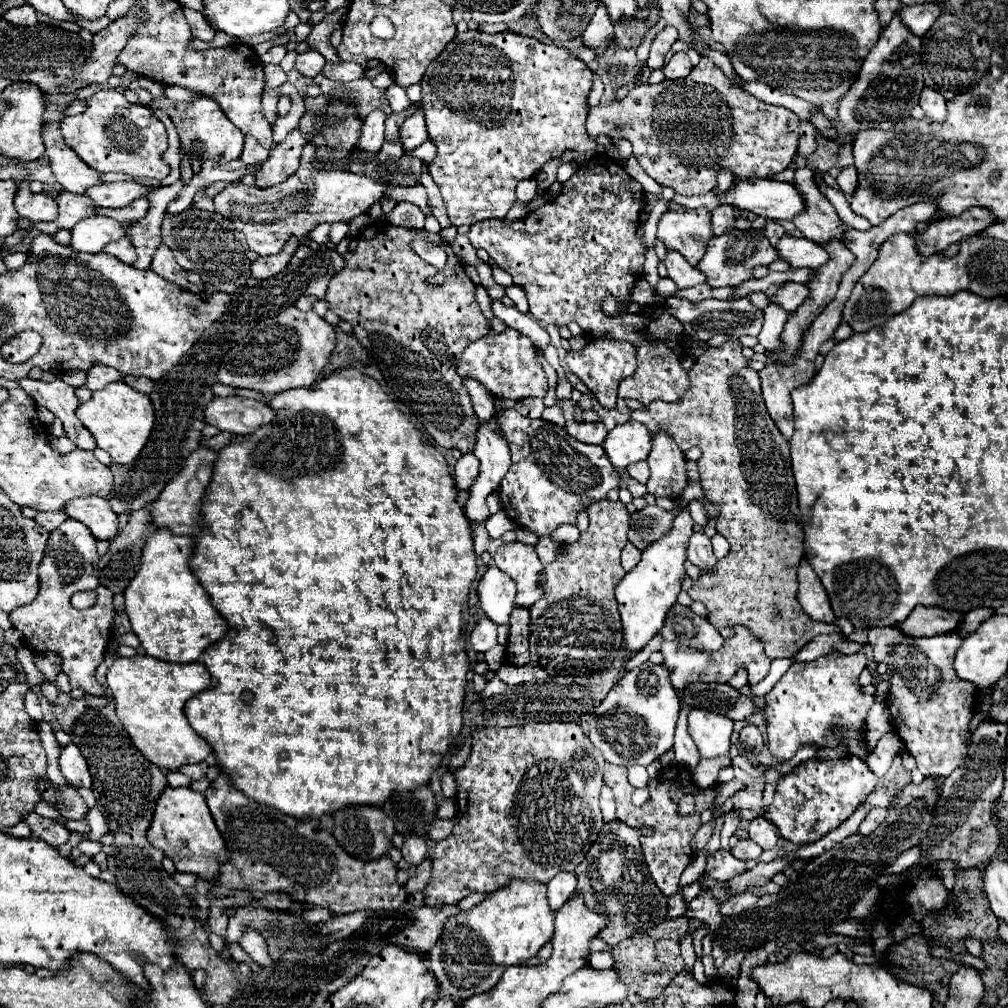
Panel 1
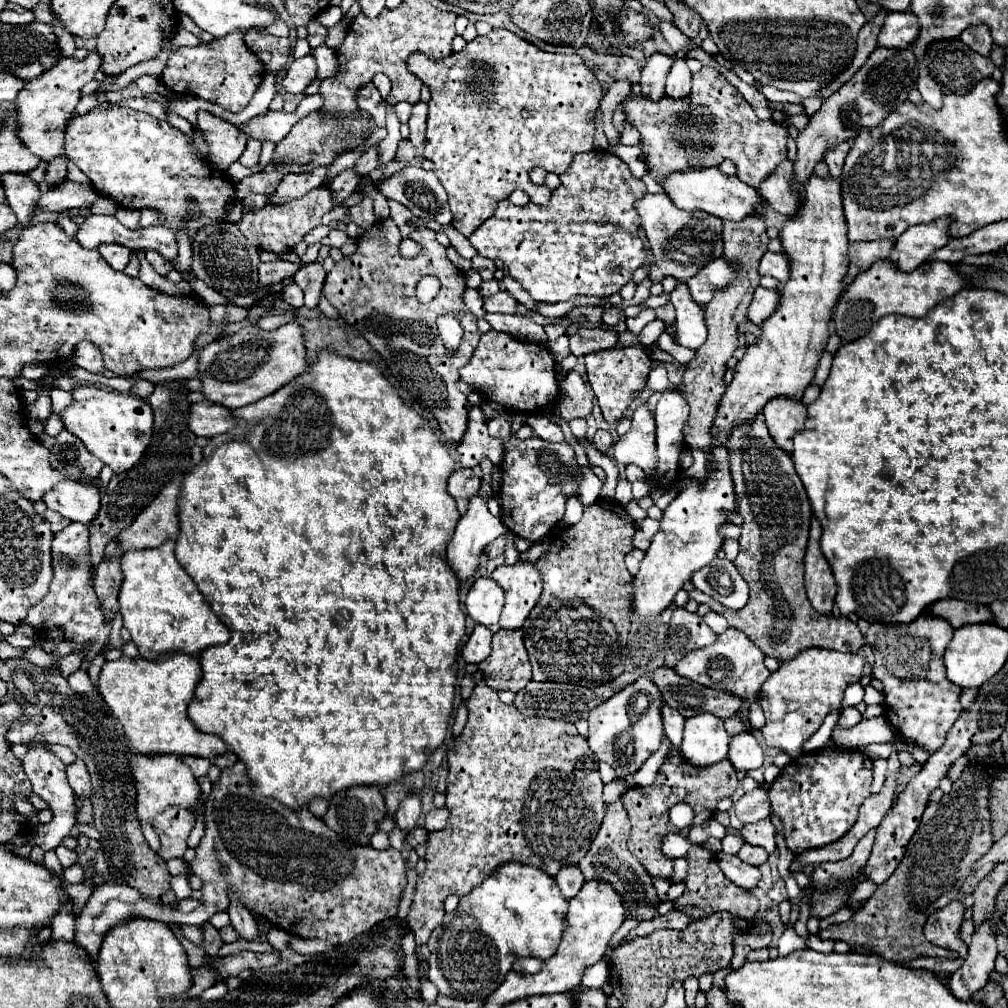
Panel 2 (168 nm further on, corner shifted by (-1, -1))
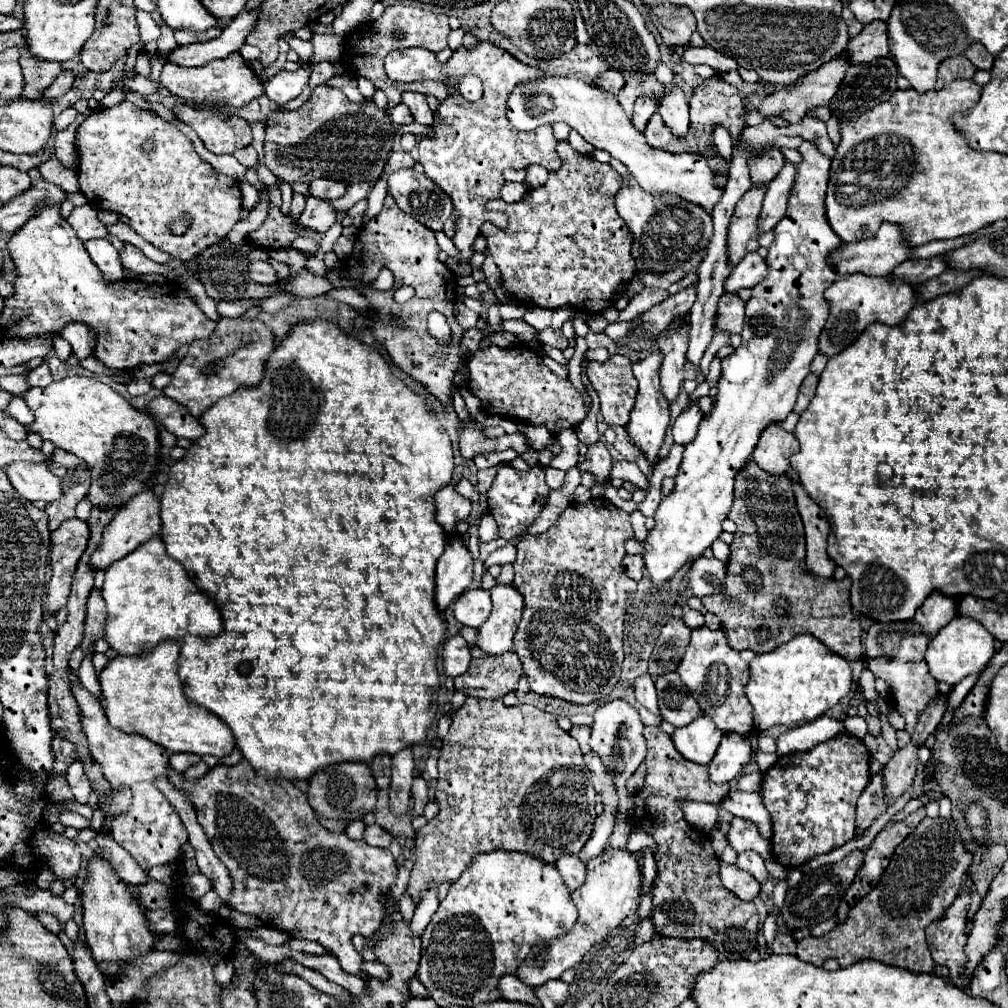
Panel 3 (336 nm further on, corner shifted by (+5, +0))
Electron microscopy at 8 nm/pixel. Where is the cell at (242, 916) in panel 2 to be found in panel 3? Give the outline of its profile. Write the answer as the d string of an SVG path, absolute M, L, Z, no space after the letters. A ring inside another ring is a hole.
M155 781L157 789L171 801L171 805L175 805L175 809L179 809L177 813L181 815L187 833L189 833L189 843L195 849L195 861L201 869L201 873L213 883L213 891L223 899L223 903L227 903L231 899L231 875L227 873L227 867L215 857L201 825L197 823L195 817L195 809L189 805L189 801L177 791L175 785L169 785L167 781Z

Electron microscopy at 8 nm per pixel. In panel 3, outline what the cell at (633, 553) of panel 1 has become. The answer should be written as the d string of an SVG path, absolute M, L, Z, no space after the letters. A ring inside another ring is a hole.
M627 555L623 559L623 571L627 577L635 579L635 581L641 581L643 577L643 559L641 555Z

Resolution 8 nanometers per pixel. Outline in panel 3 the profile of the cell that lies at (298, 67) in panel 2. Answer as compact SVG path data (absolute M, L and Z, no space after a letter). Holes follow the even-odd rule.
M299 67L297 71L279 71L271 81L265 83L265 93L277 105L289 103L291 99L299 97L301 91L309 83L309 67Z

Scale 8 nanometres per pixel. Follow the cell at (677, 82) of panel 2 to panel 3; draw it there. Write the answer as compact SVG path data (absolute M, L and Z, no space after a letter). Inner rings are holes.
M675 85L667 87L665 95L661 97L661 105L657 111L675 135L681 137L687 133L689 109L687 109L687 97L685 97L681 87L675 87Z

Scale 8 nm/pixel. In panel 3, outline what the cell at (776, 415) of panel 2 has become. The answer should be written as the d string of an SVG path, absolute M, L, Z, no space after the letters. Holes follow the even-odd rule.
M771 425L761 433L759 445L753 451L753 457L759 467L773 475L789 473L789 455L799 449L799 441L793 433L785 431L779 425Z

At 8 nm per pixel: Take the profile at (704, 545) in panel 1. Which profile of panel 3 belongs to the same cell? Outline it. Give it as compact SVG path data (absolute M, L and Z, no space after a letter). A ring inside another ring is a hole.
M699 557L689 569L689 587L695 597L705 597L723 591L727 567L715 557Z

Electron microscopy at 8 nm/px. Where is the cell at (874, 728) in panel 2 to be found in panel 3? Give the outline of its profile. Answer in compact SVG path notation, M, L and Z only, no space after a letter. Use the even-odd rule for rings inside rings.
M823 715L811 723L805 723L801 727L783 733L777 739L777 755L789 755L789 753L813 749L815 745L829 741L831 737L837 737L837 733L845 733L843 721Z

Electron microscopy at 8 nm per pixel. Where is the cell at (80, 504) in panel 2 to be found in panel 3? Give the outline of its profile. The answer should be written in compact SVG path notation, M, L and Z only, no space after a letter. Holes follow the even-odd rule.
M11 463L7 467L7 477L15 491L29 501L51 503L63 497L59 477L55 477L45 463Z

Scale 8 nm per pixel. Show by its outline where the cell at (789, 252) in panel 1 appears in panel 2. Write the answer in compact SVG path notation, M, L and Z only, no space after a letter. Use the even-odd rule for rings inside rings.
M765 252L761 262L759 262L759 274L761 276L773 276L779 282L789 280L789 262L787 262L785 254L781 254L781 252L777 252L777 254Z

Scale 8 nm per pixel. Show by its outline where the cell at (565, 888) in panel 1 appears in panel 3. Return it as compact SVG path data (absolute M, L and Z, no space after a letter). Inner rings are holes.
M577 855L559 857L555 867L559 869L559 875L563 877L569 891L575 891L577 887L581 887L585 883L585 865L579 861Z

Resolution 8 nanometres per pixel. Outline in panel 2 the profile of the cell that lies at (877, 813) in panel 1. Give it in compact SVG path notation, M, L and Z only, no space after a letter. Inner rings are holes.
M871 830L853 850L853 854L847 860L839 860L839 862L825 862L825 864L817 864L813 874L809 876L809 886L811 886L811 916L815 918L827 918L831 914L835 914L837 910L841 910L849 896L855 890L855 882L859 878L859 874L863 872L863 866L871 854L871 846L873 846L873 838L875 838L875 830Z

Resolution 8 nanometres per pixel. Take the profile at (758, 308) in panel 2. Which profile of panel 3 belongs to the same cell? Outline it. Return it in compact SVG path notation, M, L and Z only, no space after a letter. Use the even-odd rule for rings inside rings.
M723 293L719 299L719 309L717 309L717 321L715 327L719 331L731 331L731 333L741 333L743 327L743 311L745 305L737 293Z

